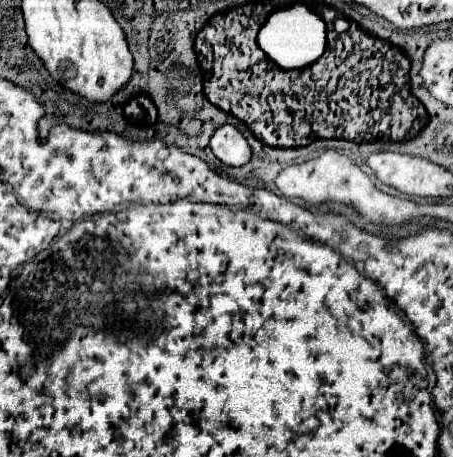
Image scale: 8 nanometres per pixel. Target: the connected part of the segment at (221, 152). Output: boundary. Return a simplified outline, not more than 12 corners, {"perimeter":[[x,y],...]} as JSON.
{"perimeter":[[218,127],[212,153],[230,167],[250,161],[250,145],[236,127]]}

